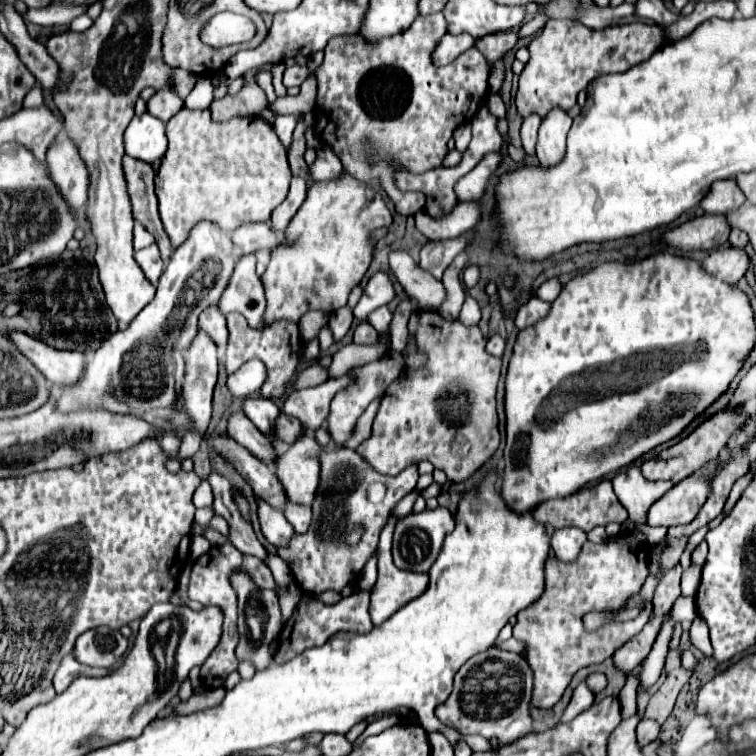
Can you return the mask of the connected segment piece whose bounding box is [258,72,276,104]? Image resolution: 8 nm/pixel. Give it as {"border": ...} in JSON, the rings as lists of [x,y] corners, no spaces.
{"border":[[[258,74],[258,84],[260,84],[260,88],[266,92],[266,96],[268,96],[268,102],[272,104],[274,100],[276,100],[276,94],[274,94],[274,86],[272,86],[272,74]]]}

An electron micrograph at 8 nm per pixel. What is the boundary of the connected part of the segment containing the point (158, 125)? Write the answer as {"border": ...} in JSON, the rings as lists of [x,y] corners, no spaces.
{"border":[[[148,112],[142,116],[134,116],[124,132],[126,154],[142,162],[154,164],[164,156],[166,146],[168,140],[164,132],[164,122]]]}

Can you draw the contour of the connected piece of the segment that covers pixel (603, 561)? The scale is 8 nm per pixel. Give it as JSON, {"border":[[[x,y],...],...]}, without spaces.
{"border":[[[620,534],[600,544],[586,542],[574,562],[562,562],[556,556],[546,560],[546,590],[540,600],[516,616],[518,622],[514,626],[514,638],[524,642],[524,658],[530,662],[534,674],[532,708],[552,708],[580,668],[604,662],[616,648],[640,632],[640,622],[646,620],[652,610],[648,602],[638,618],[626,622],[606,620],[594,634],[584,628],[582,618],[588,612],[610,614],[606,608],[620,612],[632,596],[638,596],[648,578],[648,556],[648,544]]]}

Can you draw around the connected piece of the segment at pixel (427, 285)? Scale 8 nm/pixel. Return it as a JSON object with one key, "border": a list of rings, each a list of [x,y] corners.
{"border":[[[404,250],[390,252],[388,264],[406,294],[414,298],[422,306],[422,310],[438,310],[438,306],[446,298],[446,290],[440,280],[422,270]]]}

